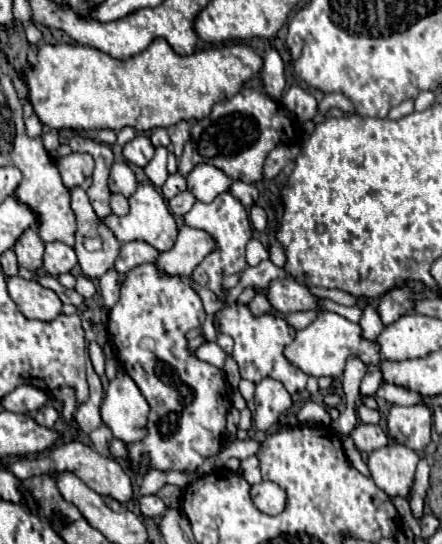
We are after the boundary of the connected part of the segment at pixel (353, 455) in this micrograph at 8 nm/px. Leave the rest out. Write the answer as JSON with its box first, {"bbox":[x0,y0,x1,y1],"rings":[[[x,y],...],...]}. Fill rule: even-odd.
{"bbox":[342,438,371,477],"rings":[[[346,438],[342,444],[344,452],[350,463],[353,465],[353,467],[356,468],[363,475],[370,477],[371,475],[367,467],[367,464],[362,458],[361,453],[356,449],[352,438]]]}

